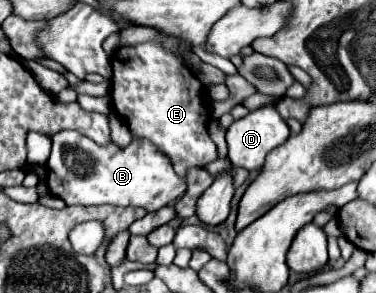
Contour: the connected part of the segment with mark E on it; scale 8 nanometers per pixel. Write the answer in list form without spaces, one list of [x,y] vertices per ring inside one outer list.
[[[157,42],[123,46],[111,58],[111,100],[119,118],[129,130],[151,140],[161,152],[169,154],[173,168],[185,178],[187,168],[203,168],[217,160],[217,146],[207,134],[209,108],[203,102],[203,84],[185,68],[177,54],[165,52]]]

